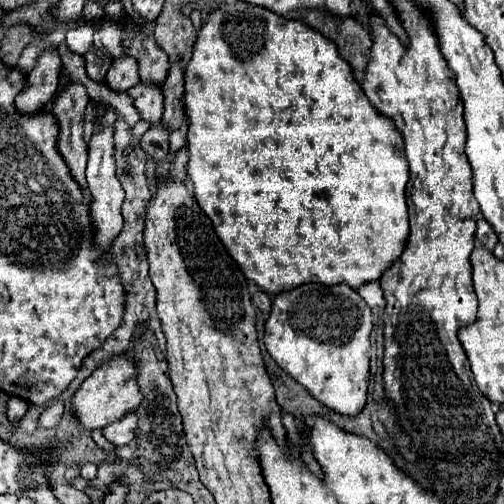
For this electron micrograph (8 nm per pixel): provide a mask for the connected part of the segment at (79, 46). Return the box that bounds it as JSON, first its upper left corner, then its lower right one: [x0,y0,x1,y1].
[65,23,93,55]

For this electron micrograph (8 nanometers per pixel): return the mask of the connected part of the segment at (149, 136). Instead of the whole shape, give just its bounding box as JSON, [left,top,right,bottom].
[141,123,169,161]

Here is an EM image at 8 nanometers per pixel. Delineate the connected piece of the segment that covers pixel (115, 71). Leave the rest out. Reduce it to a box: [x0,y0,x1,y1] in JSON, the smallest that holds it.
[107,57,139,91]

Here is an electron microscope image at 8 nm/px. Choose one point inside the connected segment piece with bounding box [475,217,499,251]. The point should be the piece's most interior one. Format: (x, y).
(485, 236)

